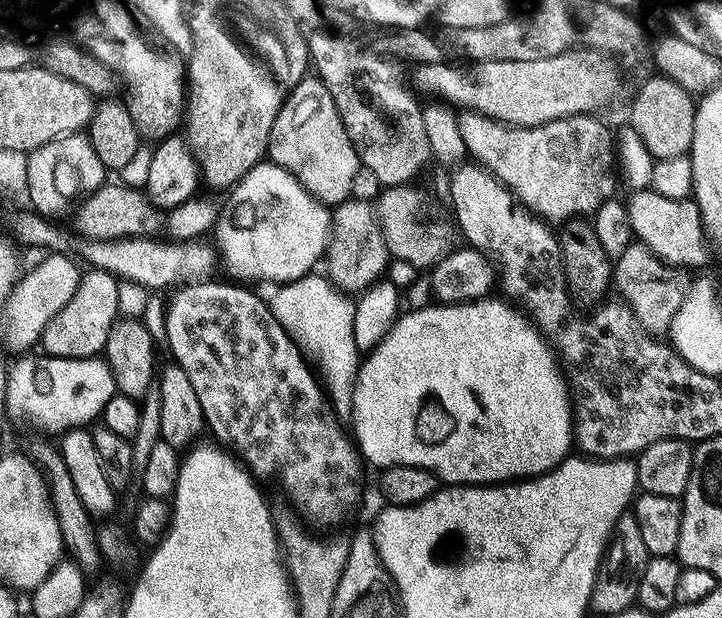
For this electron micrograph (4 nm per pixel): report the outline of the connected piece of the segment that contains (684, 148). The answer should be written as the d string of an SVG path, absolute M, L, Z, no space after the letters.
M653 74L636 92L627 123L638 134L642 146L651 154L653 161L687 156L692 151L694 118L697 101L693 93L687 92L678 82L661 74Z

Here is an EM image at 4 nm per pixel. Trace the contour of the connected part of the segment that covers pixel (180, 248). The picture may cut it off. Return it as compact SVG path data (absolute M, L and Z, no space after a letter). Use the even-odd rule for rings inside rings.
M130 236L118 241L93 240L83 245L82 253L91 267L106 270L119 281L136 283L147 290L198 284L209 279L215 273L212 271L218 268L218 253L211 243L200 240L158 241L146 236Z

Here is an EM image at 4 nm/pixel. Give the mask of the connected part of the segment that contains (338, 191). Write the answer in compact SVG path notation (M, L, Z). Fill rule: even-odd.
M319 78L300 80L284 100L270 130L267 159L286 169L325 206L335 206L351 197L354 174L358 174L361 163L347 137L334 98Z

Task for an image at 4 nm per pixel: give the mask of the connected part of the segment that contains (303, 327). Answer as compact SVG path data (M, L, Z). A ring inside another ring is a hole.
M309 274L279 285L273 291L276 293L270 296L270 307L276 321L288 331L293 344L314 365L337 420L348 422L352 419L352 389L356 386L358 371L358 349L354 342L356 305L327 275L316 275Z

